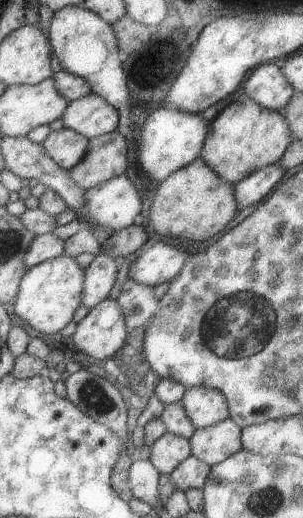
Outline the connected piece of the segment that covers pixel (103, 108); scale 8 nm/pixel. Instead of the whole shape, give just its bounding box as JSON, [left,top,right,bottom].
[61,92,119,139]

